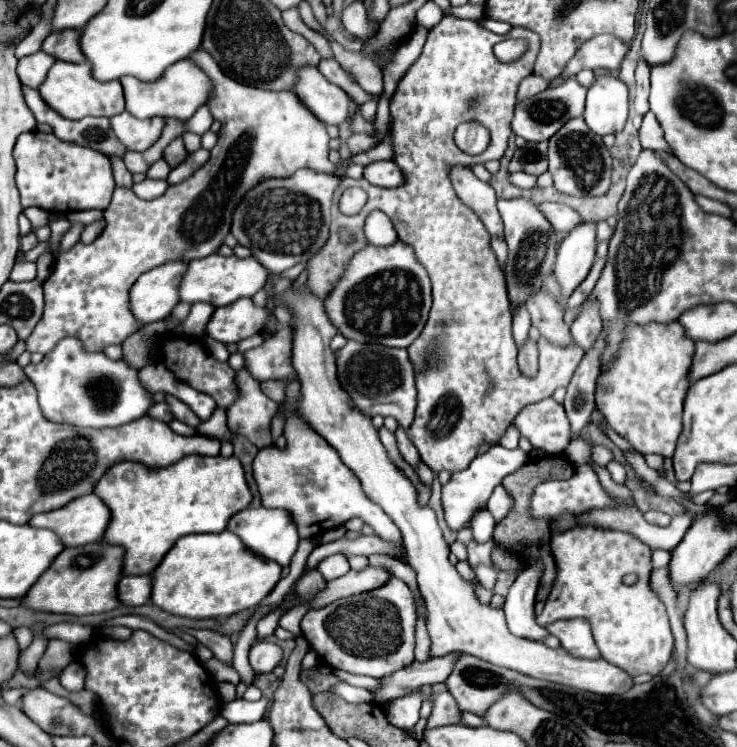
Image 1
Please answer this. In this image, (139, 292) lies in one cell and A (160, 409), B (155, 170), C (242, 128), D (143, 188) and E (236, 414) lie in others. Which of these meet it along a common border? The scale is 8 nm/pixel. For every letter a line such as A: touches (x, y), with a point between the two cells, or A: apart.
A: apart
B: apart
C: touches (137, 278)
D: apart
E: apart

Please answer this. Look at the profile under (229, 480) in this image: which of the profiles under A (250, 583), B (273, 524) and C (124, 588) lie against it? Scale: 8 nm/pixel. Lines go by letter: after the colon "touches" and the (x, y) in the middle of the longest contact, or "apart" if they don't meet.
A: touches (180, 538)
B: touches (233, 514)
C: touches (136, 575)

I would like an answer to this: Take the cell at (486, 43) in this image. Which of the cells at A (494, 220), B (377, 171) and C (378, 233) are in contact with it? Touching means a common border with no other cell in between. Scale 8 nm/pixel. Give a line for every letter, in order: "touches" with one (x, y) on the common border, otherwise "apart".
A: touches (464, 203)
B: touches (387, 187)
C: touches (386, 216)

